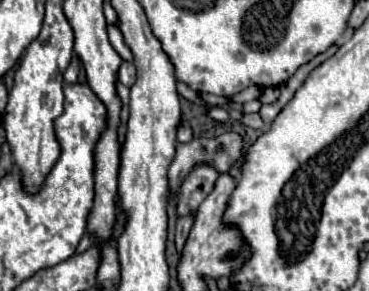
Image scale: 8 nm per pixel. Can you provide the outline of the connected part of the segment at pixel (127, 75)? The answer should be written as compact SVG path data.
M123 62L121 66L119 66L119 72L117 72L117 78L119 78L119 82L123 82L125 86L133 86L133 82L135 82L135 66L131 64L131 62Z

